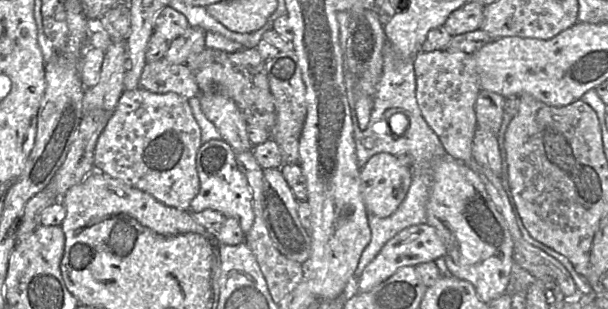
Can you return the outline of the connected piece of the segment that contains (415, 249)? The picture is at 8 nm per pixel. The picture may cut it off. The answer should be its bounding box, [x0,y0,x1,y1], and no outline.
[358,223,445,292]

